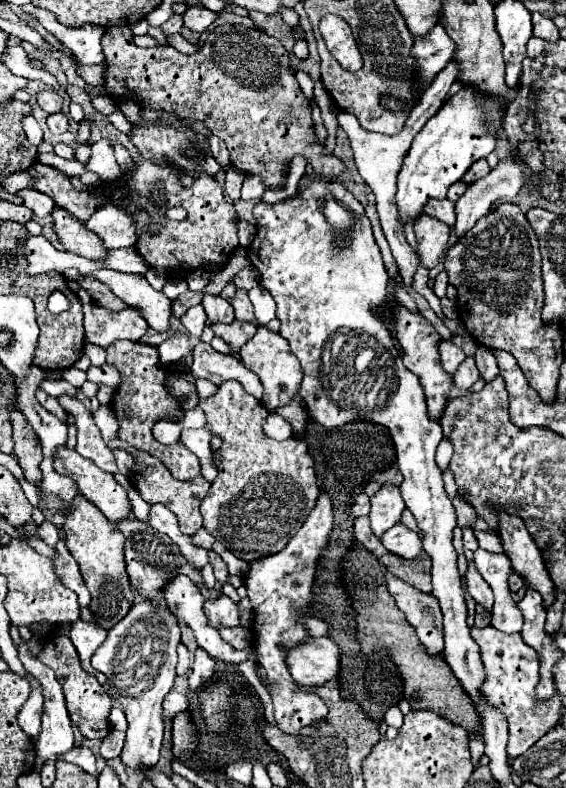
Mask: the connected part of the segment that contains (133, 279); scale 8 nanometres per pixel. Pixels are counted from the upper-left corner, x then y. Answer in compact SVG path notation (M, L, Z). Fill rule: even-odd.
M99 269L91 275L105 283L129 307L139 309L155 331L167 331L165 319L171 315L171 301L161 291L155 291L145 275L127 275L111 269Z

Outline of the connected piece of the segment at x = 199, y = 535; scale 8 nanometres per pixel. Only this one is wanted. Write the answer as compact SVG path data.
M201 527L201 531L197 531L197 533L191 537L191 543L195 543L197 547L203 547L203 549L211 549L213 543L215 543L215 539L211 537L211 533L209 533L205 527Z

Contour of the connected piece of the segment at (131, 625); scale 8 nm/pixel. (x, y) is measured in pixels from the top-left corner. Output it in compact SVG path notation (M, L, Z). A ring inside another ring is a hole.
M141 601L121 619L107 635L107 641L95 651L91 663L97 671L107 675L109 695L121 705L129 729L121 759L127 767L153 767L159 761L163 745L163 699L175 681L177 645L179 645L177 617L169 611L165 601Z

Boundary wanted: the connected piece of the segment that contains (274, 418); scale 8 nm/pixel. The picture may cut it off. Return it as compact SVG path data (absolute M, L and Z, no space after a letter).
M271 413L271 415L267 417L267 423L263 425L263 429L265 429L265 433L267 433L271 439L275 439L275 441L285 441L285 439L293 437L293 427L291 427L291 423L289 423L287 419L283 419L281 415L277 415L277 413Z

